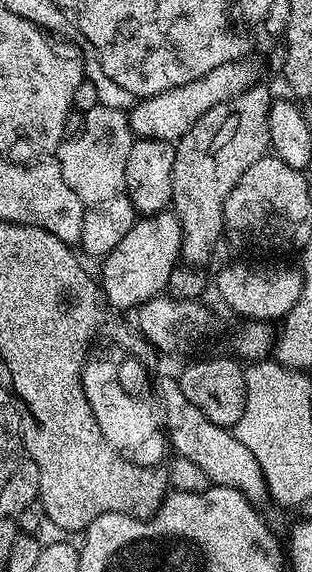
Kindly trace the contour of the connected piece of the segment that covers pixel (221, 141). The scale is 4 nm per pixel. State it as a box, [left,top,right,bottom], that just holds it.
[171,82,274,265]

